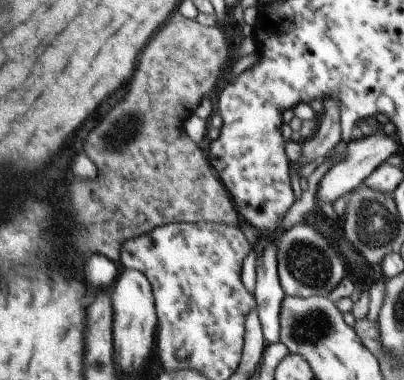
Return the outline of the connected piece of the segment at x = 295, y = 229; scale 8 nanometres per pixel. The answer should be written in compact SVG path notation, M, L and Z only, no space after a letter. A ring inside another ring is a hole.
M306 221L295 224L281 234L276 240L277 270L285 295L305 299L315 296L328 297L341 283L346 276L344 260L330 242L331 240Z

